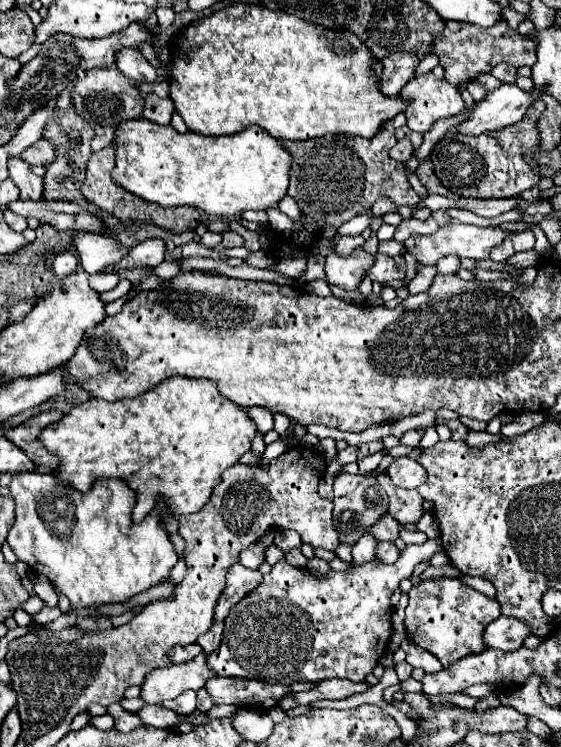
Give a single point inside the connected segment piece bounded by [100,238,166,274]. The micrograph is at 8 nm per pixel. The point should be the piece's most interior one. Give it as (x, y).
(149, 253)

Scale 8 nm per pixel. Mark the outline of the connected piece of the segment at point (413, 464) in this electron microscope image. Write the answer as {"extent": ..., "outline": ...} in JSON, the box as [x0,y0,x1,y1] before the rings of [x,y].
{"extent":[386,456,426,488],"outline":[[[408,456],[396,458],[386,472],[392,478],[392,482],[400,488],[418,488],[420,484],[426,482],[424,466],[420,466],[416,460]]]}

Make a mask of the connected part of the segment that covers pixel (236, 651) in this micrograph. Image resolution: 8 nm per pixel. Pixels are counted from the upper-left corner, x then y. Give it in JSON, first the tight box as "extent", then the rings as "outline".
{"extent":[208,538,442,684],"outline":[[[438,538],[426,540],[424,544],[408,546],[396,564],[382,564],[370,560],[360,566],[352,566],[348,572],[328,572],[328,576],[316,578],[306,568],[294,568],[286,560],[272,566],[272,572],[264,576],[260,588],[252,590],[240,600],[224,620],[224,633],[220,648],[208,656],[208,666],[220,676],[238,676],[262,680],[268,684],[292,684],[292,682],[320,682],[326,678],[346,678],[352,682],[364,682],[374,670],[380,656],[388,650],[392,634],[392,604],[390,596],[398,588],[402,578],[410,578],[418,562],[430,560],[432,554],[440,552],[442,544]]]}

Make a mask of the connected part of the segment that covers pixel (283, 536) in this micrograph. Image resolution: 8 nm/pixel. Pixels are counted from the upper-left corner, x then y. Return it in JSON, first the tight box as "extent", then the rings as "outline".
{"extent":[274,532,302,552],"outline":[[[274,532],[274,544],[282,552],[288,552],[292,548],[300,548],[302,540],[300,540],[300,536],[296,536],[296,532]]]}

